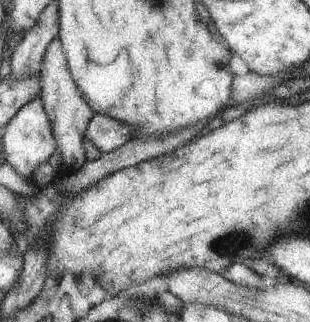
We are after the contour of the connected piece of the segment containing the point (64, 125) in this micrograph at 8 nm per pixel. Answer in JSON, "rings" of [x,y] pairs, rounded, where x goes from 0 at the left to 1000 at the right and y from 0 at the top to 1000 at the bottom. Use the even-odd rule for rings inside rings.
{"rings":[[[187,115],[171,118],[145,155],[126,261],[132,261],[129,307],[139,317],[158,379],[165,379],[171,422],[184,435],[184,457],[190,457],[206,522],[252,525],[284,497],[274,484],[277,460],[268,450],[268,429],[277,422],[277,398],[294,379],[303,348],[261,298],[258,280],[229,236],[200,130]]]}

